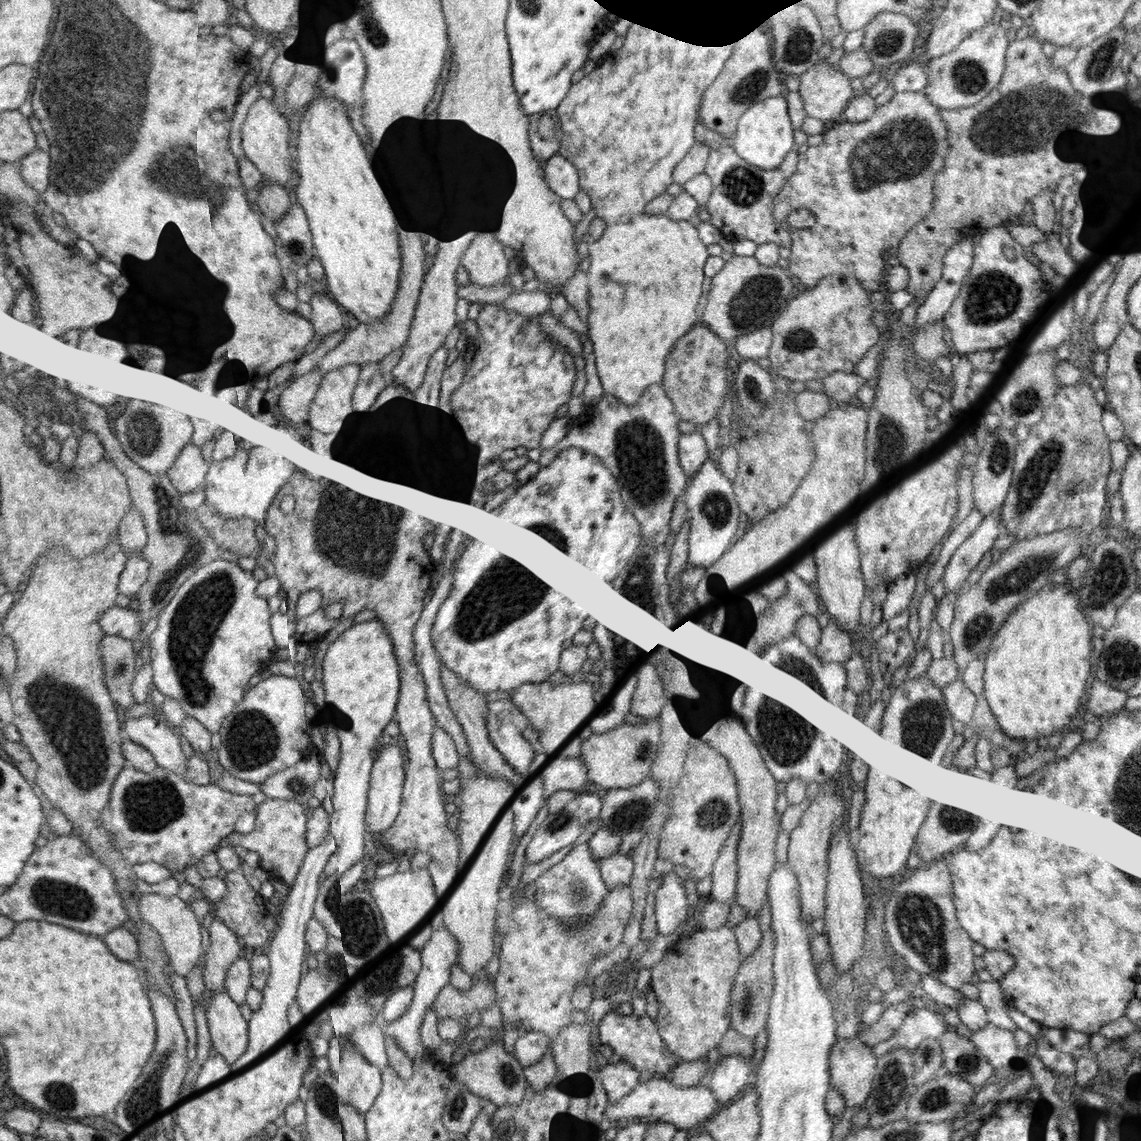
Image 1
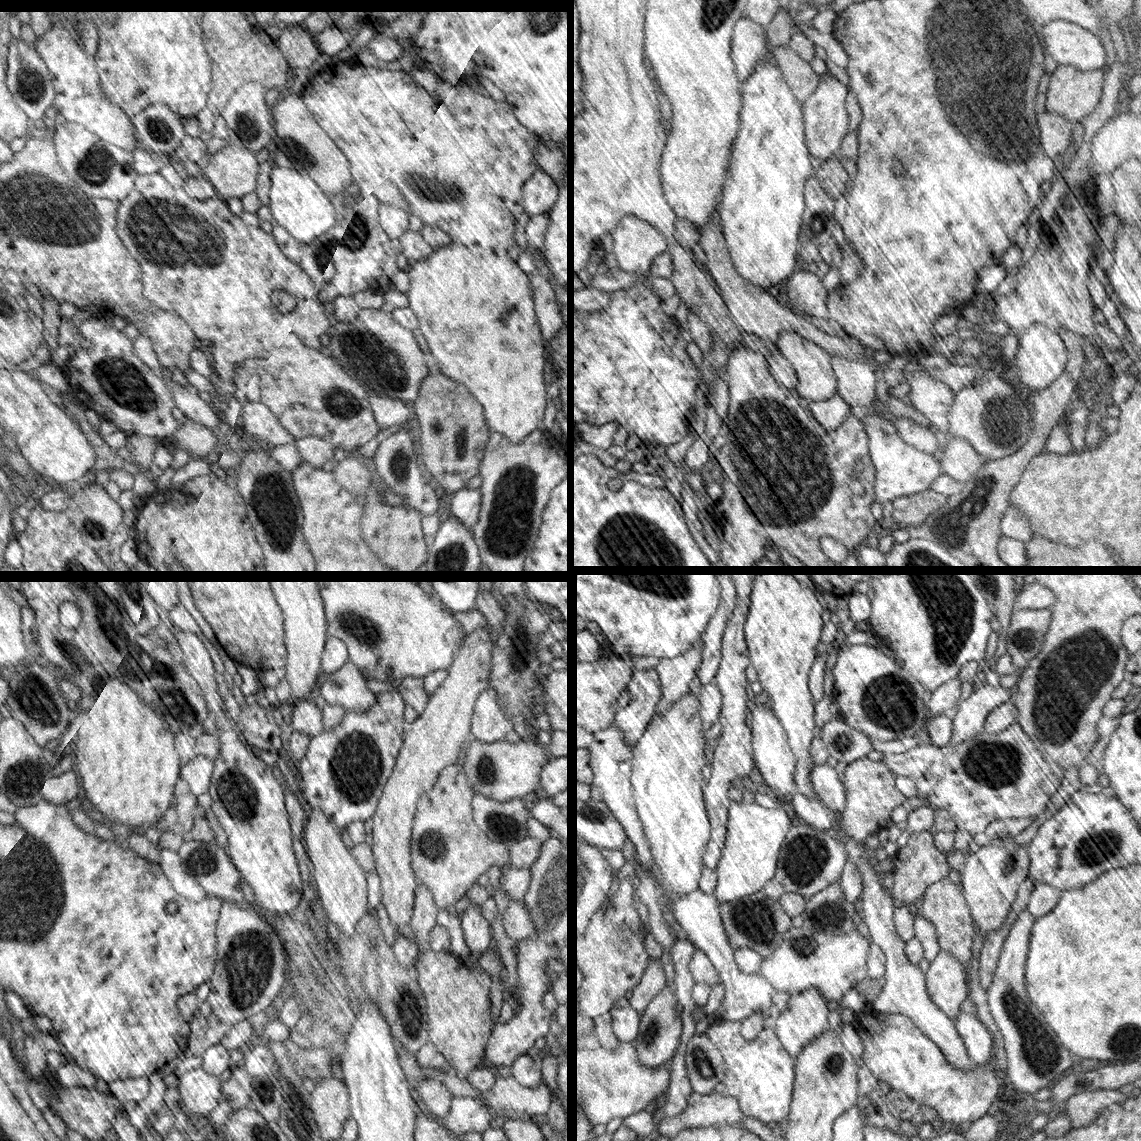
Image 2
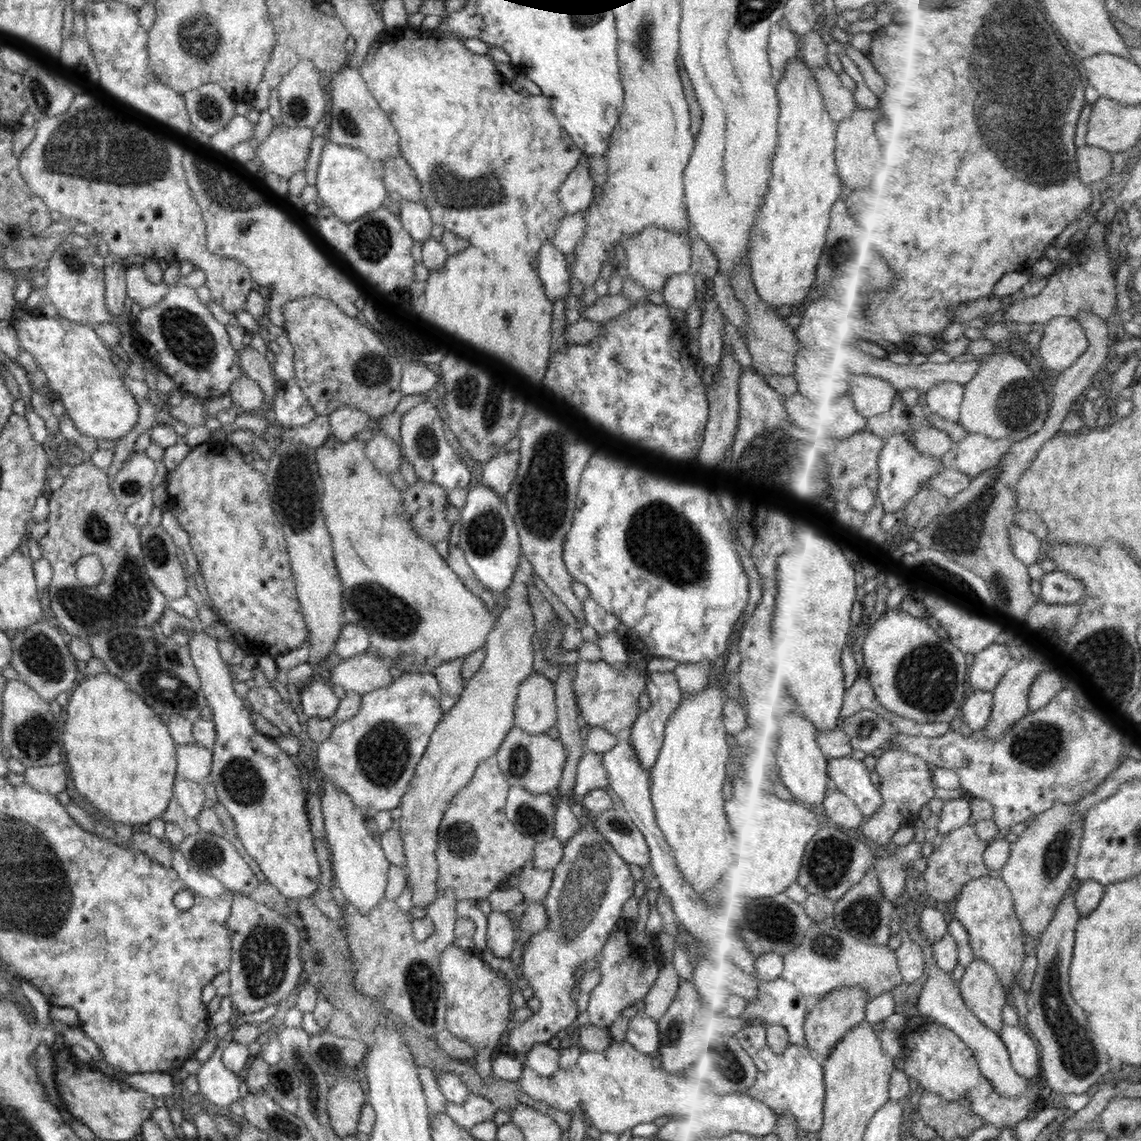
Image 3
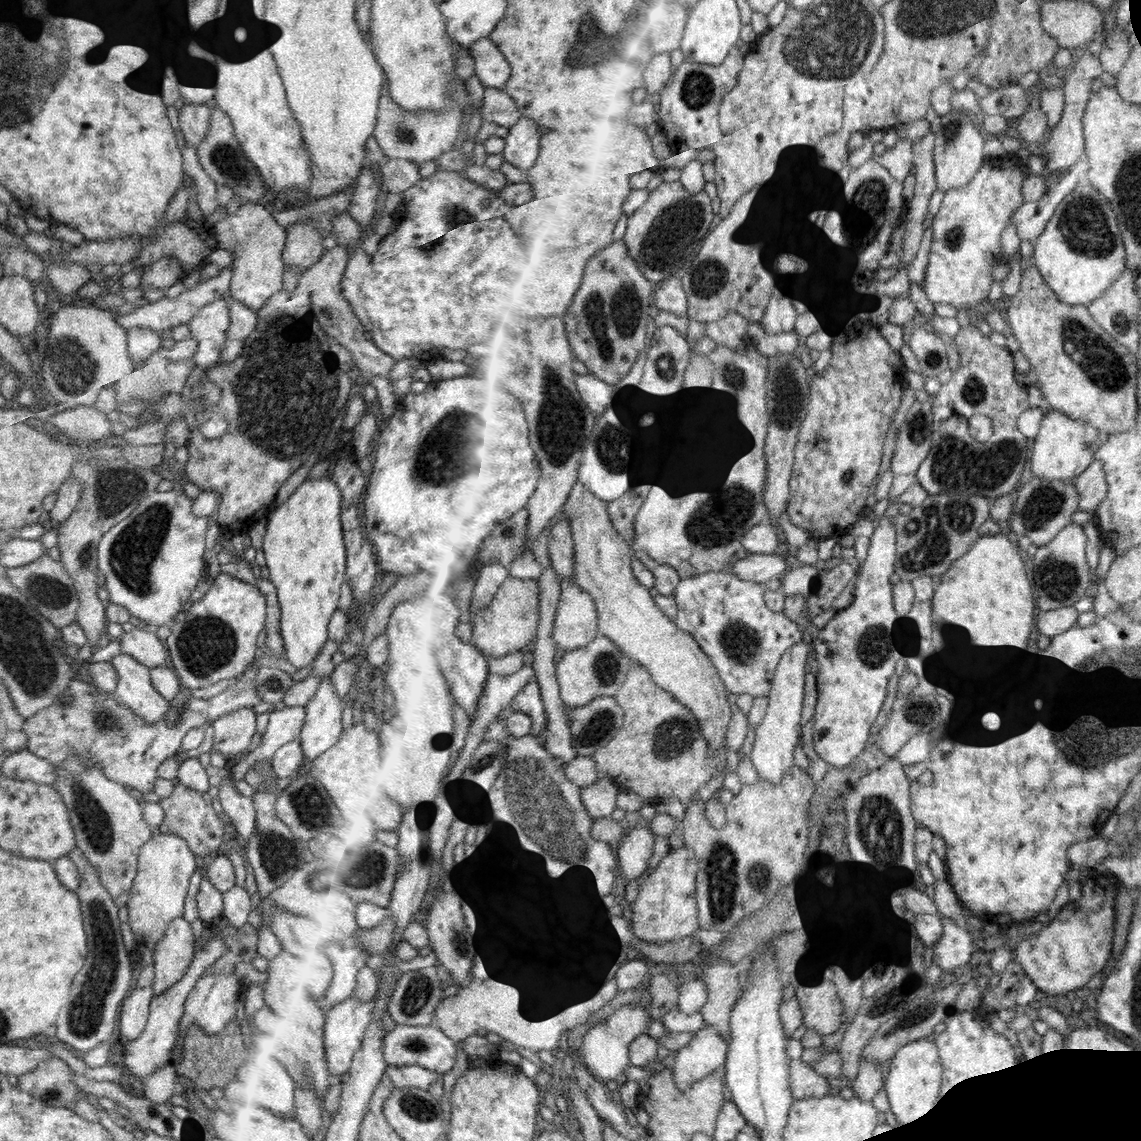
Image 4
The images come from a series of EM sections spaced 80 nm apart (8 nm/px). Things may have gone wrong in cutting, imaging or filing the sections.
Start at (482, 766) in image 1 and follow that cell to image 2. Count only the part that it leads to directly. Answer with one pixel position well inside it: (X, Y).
(675, 674)

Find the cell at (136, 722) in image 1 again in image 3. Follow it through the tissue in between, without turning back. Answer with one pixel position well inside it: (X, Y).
(1009, 704)

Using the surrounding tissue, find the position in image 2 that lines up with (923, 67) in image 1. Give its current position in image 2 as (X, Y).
(134, 153)

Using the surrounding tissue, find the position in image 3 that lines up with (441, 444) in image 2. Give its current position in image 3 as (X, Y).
(469, 407)

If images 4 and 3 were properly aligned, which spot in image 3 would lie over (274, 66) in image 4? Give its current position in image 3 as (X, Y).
(781, 162)

